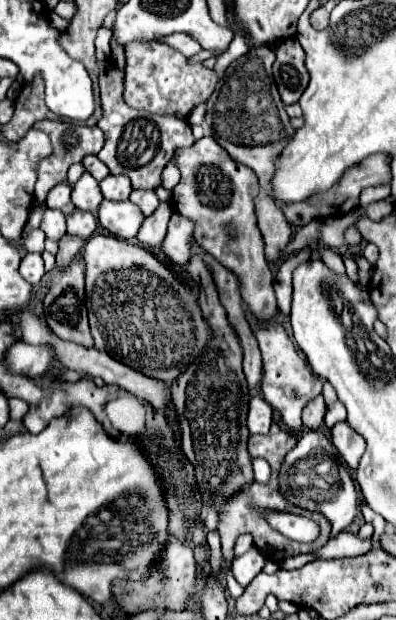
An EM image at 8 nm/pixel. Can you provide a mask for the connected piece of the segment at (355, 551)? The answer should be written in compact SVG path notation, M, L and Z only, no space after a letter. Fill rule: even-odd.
M341 531L337 537L329 537L327 545L313 551L315 559L337 559L337 557L357 557L373 549L373 539L361 539L355 533Z

